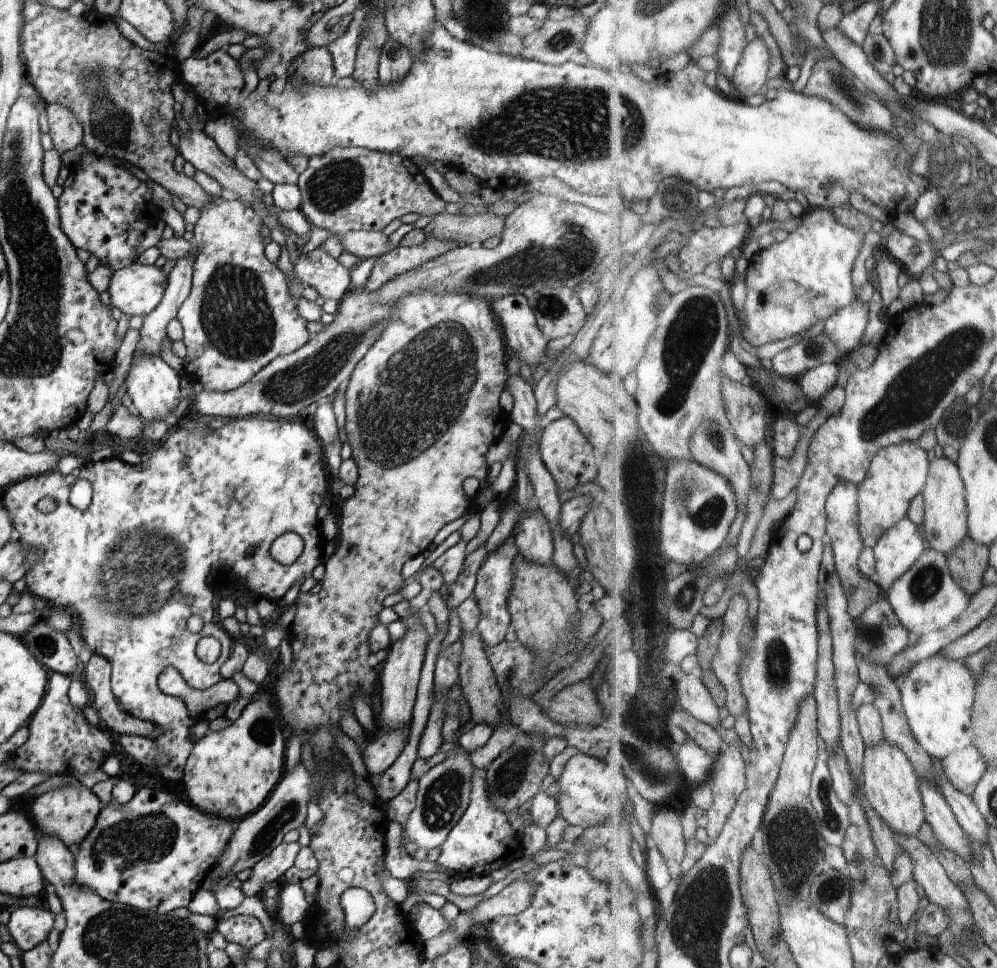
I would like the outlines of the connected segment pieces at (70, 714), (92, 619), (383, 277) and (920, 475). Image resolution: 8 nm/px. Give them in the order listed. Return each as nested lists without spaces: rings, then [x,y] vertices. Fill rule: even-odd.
[[[53,671],[49,675],[47,689],[42,704],[28,722],[29,739],[9,758],[6,768],[20,773],[40,773],[41,775],[86,774],[101,769],[102,764],[114,750],[110,736],[103,726],[84,721],[84,706],[74,706],[68,699],[68,688],[72,676]]]
[[[264,416],[240,417],[239,419],[219,420],[214,425],[209,421],[210,430],[206,432],[202,429],[192,430],[182,424],[184,424],[184,420],[177,424],[177,428],[174,427],[174,430],[168,434],[165,445],[160,444],[149,452],[140,453],[141,459],[137,464],[128,463],[116,456],[98,462],[88,461],[85,467],[80,469],[78,476],[63,476],[56,470],[38,476],[26,477],[25,480],[9,484],[8,490],[5,491],[5,496],[2,498],[2,503],[11,514],[11,519],[16,530],[15,537],[18,538],[19,544],[36,547],[37,549],[40,547],[43,548],[41,559],[35,565],[32,565],[32,568],[29,568],[24,576],[28,590],[32,591],[32,594],[36,594],[38,597],[49,600],[50,604],[54,606],[52,610],[68,609],[72,612],[74,622],[77,621],[77,626],[80,627],[80,634],[77,637],[80,637],[92,652],[110,661],[111,689],[120,706],[129,715],[140,720],[146,720],[146,722],[152,722],[156,729],[163,731],[163,735],[160,735],[159,738],[154,738],[154,742],[158,744],[160,753],[167,754],[169,761],[159,767],[142,767],[172,782],[182,780],[187,758],[195,744],[195,742],[190,742],[189,740],[189,731],[196,723],[205,719],[207,712],[194,720],[193,716],[189,713],[184,699],[164,694],[160,690],[158,675],[164,670],[165,666],[174,665],[180,671],[180,674],[182,674],[190,688],[205,691],[224,679],[220,675],[220,668],[222,668],[224,662],[228,661],[235,648],[234,639],[222,628],[218,621],[216,592],[212,592],[210,587],[208,587],[208,582],[206,581],[208,580],[208,574],[212,572],[212,568],[216,570],[216,568],[221,566],[230,566],[232,568],[231,572],[234,573],[238,582],[242,582],[242,586],[248,588],[248,590],[252,590],[254,594],[257,594],[258,598],[266,598],[272,602],[278,602],[284,598],[292,597],[298,586],[303,580],[311,576],[314,567],[319,562],[324,561],[329,552],[329,546],[325,543],[321,532],[321,521],[316,514],[318,514],[318,508],[320,508],[323,502],[329,503],[331,490],[328,483],[328,471],[324,466],[324,462],[322,462],[322,458],[324,458],[322,443],[314,434],[314,431],[310,431],[305,427],[302,418],[288,420],[265,418]],[[78,479],[88,480],[93,490],[92,500],[84,510],[78,509],[68,503],[69,489]],[[46,496],[53,498],[58,503],[58,508],[54,512],[50,512],[50,514],[43,514],[36,509],[38,501],[46,498]],[[284,533],[296,533],[303,538],[302,554],[296,562],[289,565],[280,564],[270,554],[272,543]],[[186,597],[192,598],[191,604],[186,603]],[[190,616],[200,616],[202,618],[203,626],[199,632],[194,633],[188,629],[188,618]],[[205,636],[215,636],[221,642],[222,654],[214,664],[202,662],[195,651],[197,642]]]
[[[432,237],[426,238],[422,244],[412,247],[396,247],[388,254],[378,257],[374,263],[373,272],[370,272],[367,283],[364,285],[370,290],[378,288],[389,278],[400,275],[420,263],[434,259],[435,256],[456,246],[454,241],[445,241]]]
[[[918,441],[892,445],[876,456],[868,478],[861,484],[860,497],[864,536],[870,547],[875,548],[888,530],[908,516],[914,499],[928,484],[932,463],[930,451],[924,450]]]

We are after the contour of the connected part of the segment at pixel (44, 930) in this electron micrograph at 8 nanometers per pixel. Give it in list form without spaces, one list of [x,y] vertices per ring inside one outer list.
[[[46,903],[18,907],[11,913],[6,927],[14,938],[14,944],[24,952],[47,940],[54,926],[54,918],[56,914]]]

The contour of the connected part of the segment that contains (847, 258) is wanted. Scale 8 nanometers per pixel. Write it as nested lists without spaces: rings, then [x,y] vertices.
[[[814,205],[814,210],[802,217],[802,224],[785,241],[760,250],[750,262],[741,337],[752,345],[786,340],[820,320],[828,320],[858,299],[854,266],[866,233],[840,222],[833,209]]]

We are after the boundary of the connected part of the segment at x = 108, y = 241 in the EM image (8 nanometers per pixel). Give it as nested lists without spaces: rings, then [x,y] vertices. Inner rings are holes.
[[[85,149],[79,156],[79,161],[71,164],[68,178],[63,184],[63,192],[58,197],[61,229],[70,239],[70,242],[78,249],[87,250],[99,258],[100,264],[116,269],[124,268],[136,261],[136,247],[144,238],[146,228],[150,228],[154,222],[160,221],[160,210],[152,200],[151,185],[138,179],[126,167],[117,163],[116,157],[110,155],[97,155],[94,151]]]

